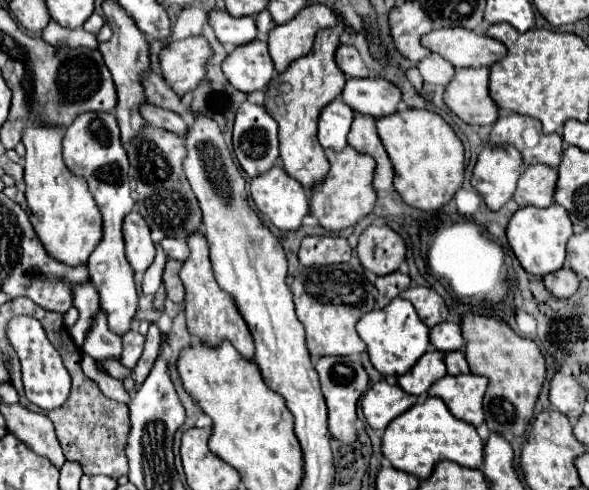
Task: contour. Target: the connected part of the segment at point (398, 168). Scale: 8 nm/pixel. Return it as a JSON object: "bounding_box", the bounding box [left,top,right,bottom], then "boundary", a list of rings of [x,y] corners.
{"bounding_box":[377,110,465,212],"boundary":[[[399,110],[393,116],[377,120],[379,138],[393,162],[393,188],[413,208],[437,212],[453,200],[463,186],[465,150],[451,126],[435,112],[429,110]]]}

